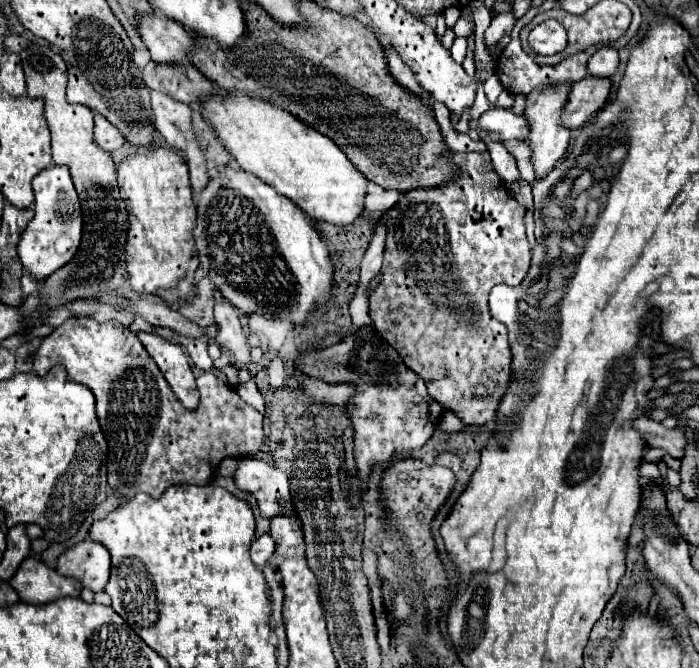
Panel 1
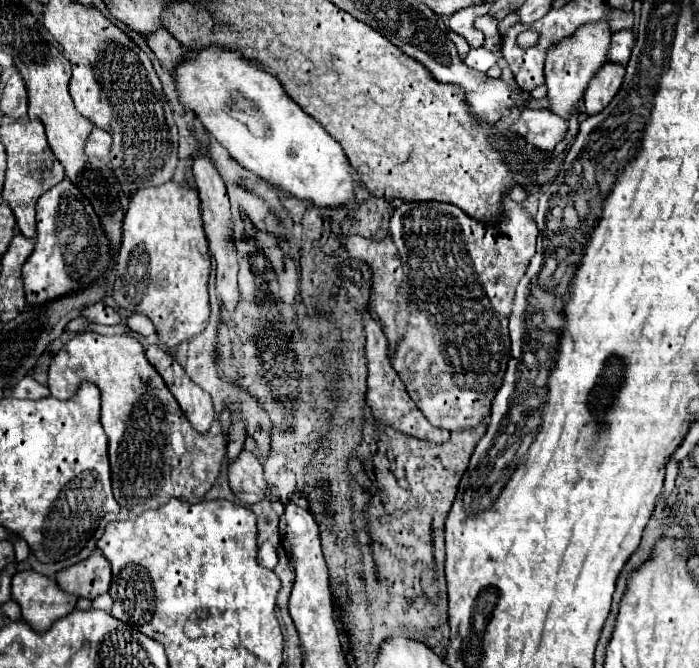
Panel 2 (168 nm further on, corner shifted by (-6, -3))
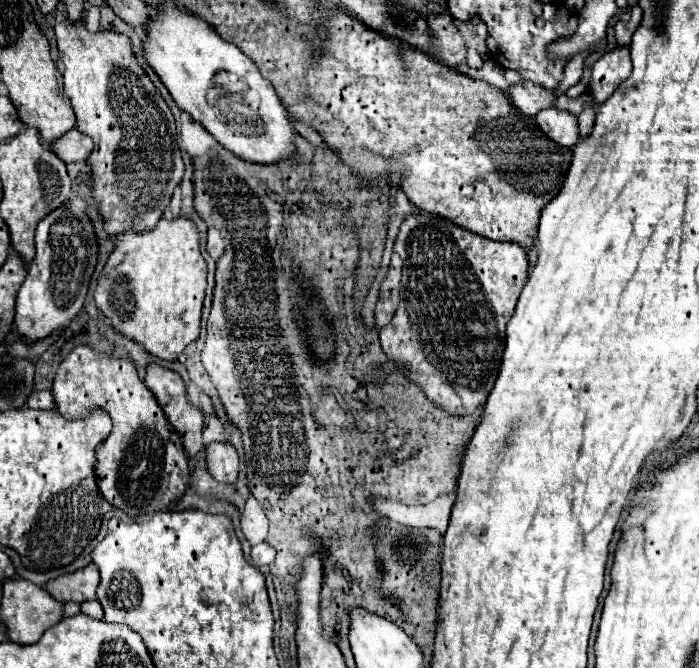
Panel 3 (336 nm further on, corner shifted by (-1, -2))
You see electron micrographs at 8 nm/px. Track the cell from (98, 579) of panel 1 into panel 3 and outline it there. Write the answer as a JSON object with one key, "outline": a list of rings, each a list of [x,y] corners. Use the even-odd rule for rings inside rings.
{"outline":[[[91,562],[85,568],[79,568],[77,572],[49,580],[45,588],[53,598],[57,598],[61,602],[79,602],[81,604],[85,600],[95,598],[97,586],[99,586],[99,570]]]}

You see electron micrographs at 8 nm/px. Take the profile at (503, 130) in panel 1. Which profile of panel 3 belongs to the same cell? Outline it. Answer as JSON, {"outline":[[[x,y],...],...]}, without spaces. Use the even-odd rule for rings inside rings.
{"outline":[[[547,108],[547,110],[537,112],[533,118],[535,118],[535,124],[541,128],[541,132],[561,146],[571,148],[571,144],[579,140],[577,118],[569,112]]]}

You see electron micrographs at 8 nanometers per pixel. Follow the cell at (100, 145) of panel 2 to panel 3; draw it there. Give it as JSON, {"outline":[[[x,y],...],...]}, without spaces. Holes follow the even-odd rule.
{"outline":[[[71,130],[65,138],[61,138],[51,150],[63,160],[63,162],[85,162],[89,154],[93,152],[93,140],[79,130]]]}

